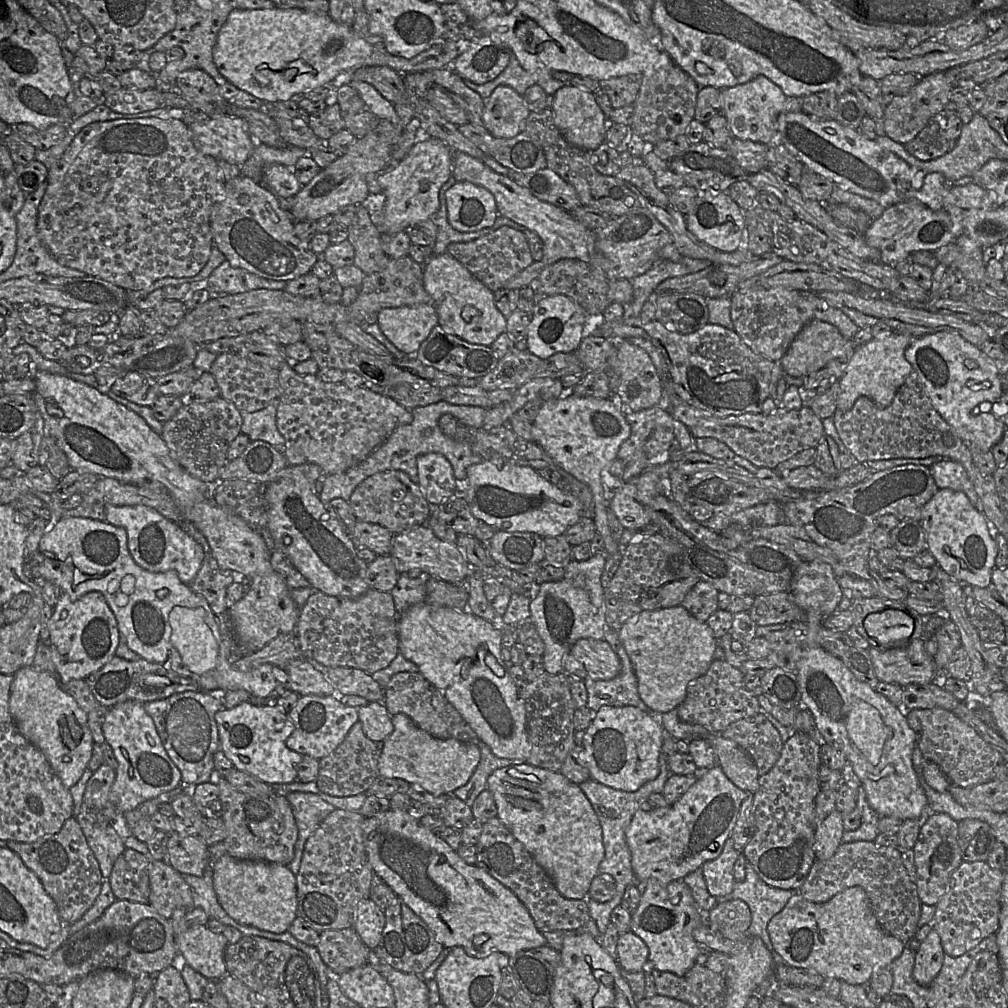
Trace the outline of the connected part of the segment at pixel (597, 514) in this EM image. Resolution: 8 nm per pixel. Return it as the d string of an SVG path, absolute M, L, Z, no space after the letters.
M572 394L544 402L532 423L534 442L566 472L591 490L594 500L593 519L596 532L602 536L604 552L610 555L621 554L621 557L623 546L614 540L607 520L610 492L603 485L602 472L609 470L618 458L619 448L630 433L630 425L622 409L616 407L609 398L577 397Z

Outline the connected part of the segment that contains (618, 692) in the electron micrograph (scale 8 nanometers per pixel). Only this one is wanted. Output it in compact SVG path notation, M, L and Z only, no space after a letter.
M606 628L603 640L609 643L618 655L621 671L610 680L583 679L588 694L587 707L596 712L606 705L633 706L657 718L657 712L650 710L639 695L637 678L618 631Z

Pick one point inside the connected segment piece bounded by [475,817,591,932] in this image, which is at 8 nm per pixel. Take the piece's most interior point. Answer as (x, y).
(499, 853)

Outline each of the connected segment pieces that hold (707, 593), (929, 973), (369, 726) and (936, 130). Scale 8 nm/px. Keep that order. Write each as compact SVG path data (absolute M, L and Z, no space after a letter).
M699 580L686 594L680 606L684 607L691 615L702 623L719 609L719 591L704 580Z
M932 929L915 951L912 976L921 985L930 984L940 972L945 952L940 936Z
M370 702L358 708L364 734L374 742L383 742L394 730L391 715L383 702Z
M938 117L931 119L913 140L904 144L906 150L919 160L934 160L950 151L950 142L939 125Z

